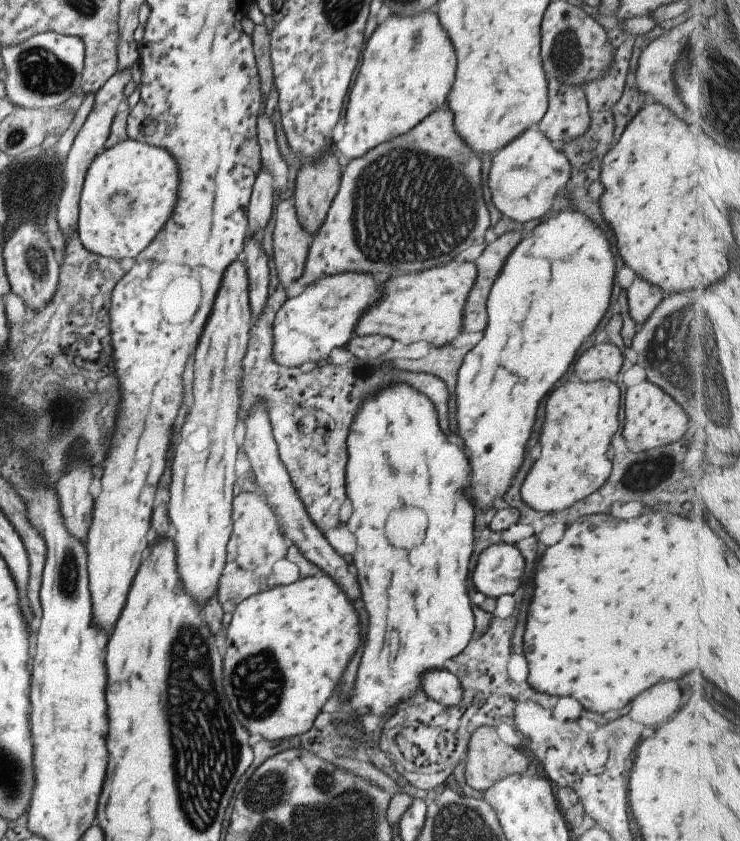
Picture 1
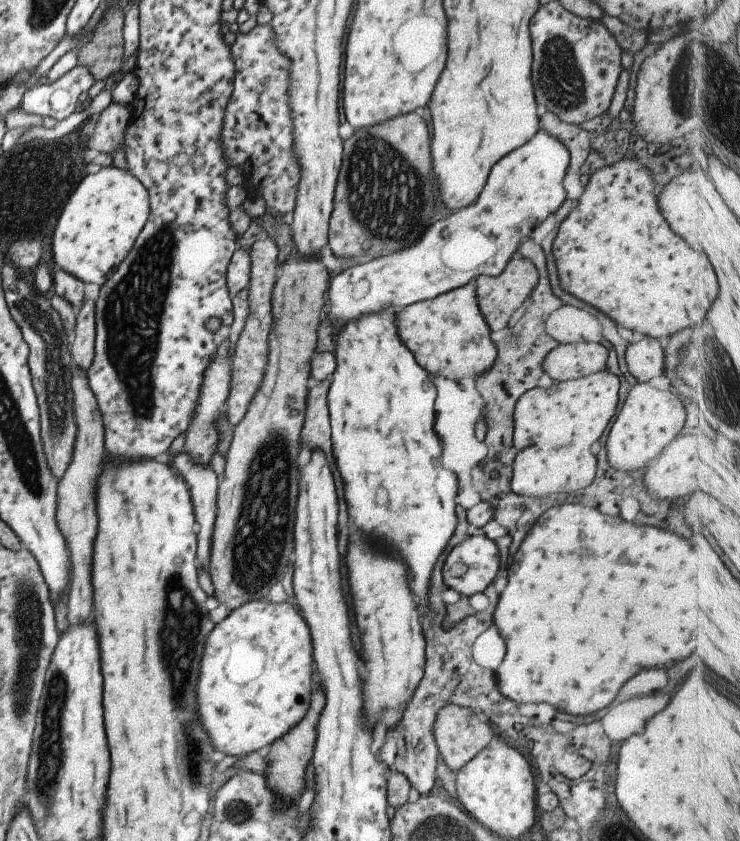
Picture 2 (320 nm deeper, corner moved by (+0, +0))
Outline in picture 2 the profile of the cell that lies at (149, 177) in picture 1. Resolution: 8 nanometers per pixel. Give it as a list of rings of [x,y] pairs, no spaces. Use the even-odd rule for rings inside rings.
[[[111,166],[101,167],[96,174],[85,175],[54,224],[50,236],[51,266],[83,284],[93,282],[101,286],[131,250],[148,212],[147,191],[131,173]]]

